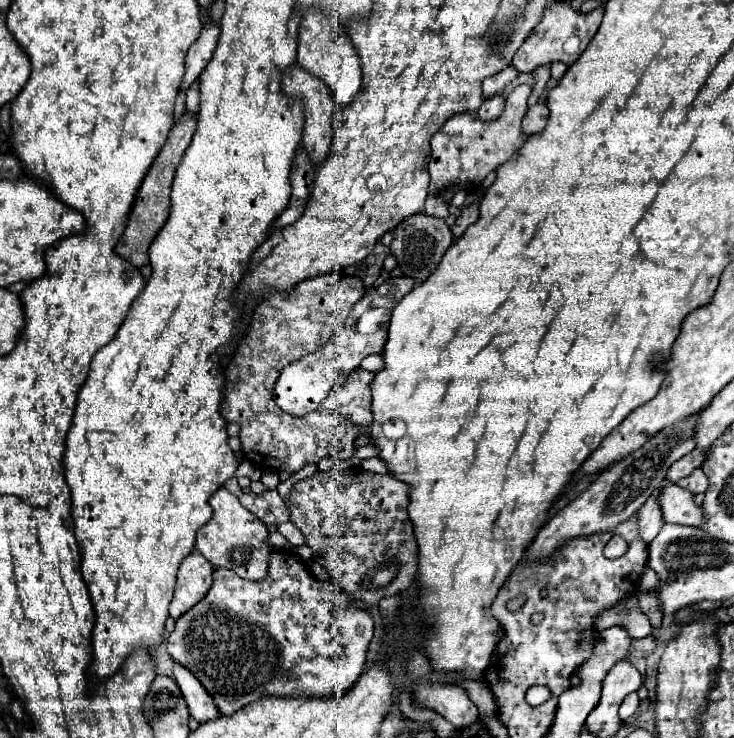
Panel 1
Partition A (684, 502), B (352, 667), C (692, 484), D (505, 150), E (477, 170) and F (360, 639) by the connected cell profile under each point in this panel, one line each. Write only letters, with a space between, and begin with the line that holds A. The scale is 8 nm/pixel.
A
B F
C
D E

